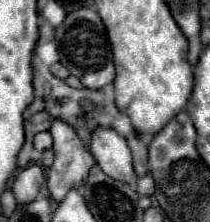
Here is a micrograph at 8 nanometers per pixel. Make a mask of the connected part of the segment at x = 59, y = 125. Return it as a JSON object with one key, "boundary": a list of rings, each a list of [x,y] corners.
{"boundary":[[[56,118],[50,134],[54,138],[54,164],[48,172],[48,192],[54,200],[62,200],[68,190],[82,186],[90,166],[94,164],[88,148],[78,138],[76,130],[66,120]]]}

